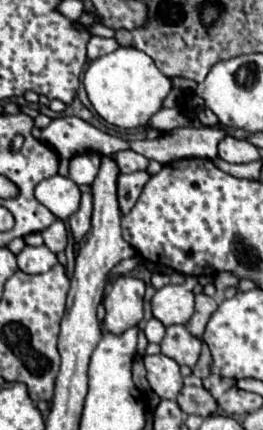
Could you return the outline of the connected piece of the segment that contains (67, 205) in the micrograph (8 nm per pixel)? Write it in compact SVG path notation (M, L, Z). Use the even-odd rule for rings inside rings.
M62 175L40 181L34 193L36 193L36 199L62 221L66 221L80 205L78 185L72 179Z

